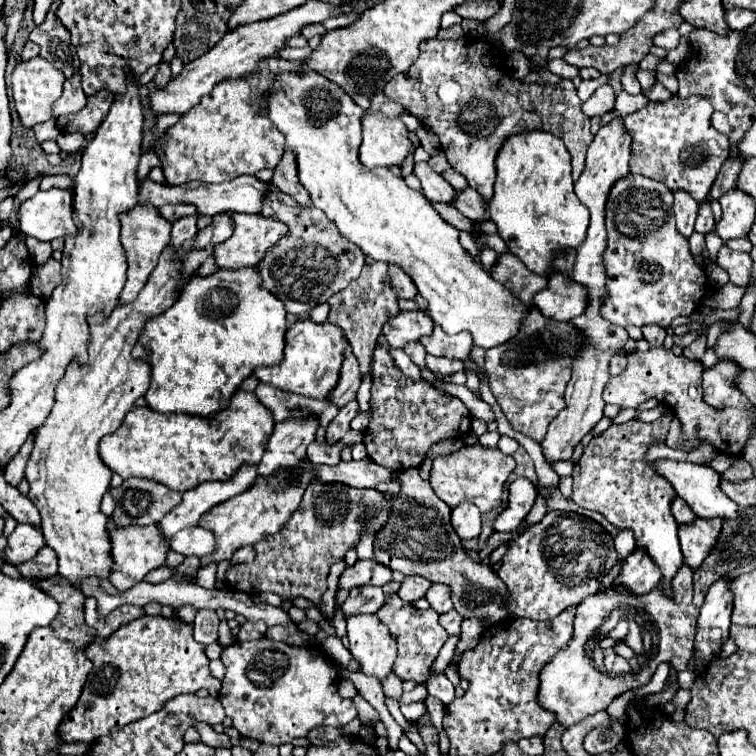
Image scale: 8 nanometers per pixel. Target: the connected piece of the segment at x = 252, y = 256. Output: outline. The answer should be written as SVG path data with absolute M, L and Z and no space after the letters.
M259 214L233 216L233 234L223 244L215 246L215 264L229 270L245 266L255 268L283 232L285 224L273 218L263 218Z

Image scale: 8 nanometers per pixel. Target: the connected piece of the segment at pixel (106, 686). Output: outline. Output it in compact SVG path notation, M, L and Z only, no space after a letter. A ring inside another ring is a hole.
M141 616L121 626L109 640L95 638L85 648L85 656L93 662L93 670L75 708L57 728L61 742L95 742L111 728L121 728L157 712L177 694L205 688L211 696L217 696L221 688L221 682L209 672L209 658L203 652L203 644L193 638L193 624L177 618Z

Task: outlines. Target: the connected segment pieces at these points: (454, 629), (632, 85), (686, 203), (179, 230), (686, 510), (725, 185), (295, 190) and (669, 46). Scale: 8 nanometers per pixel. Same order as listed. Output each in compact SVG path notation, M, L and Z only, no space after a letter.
M449 610L449 612L441 614L439 622L441 622L441 626L447 630L447 634L449 634L449 636L459 636L463 618L461 618L461 616L457 616L457 612L455 612L455 610Z
M627 64L625 70L623 70L623 76L621 76L621 84L625 86L625 92L627 94L639 94L641 92L641 84L637 82L635 78L635 72L639 70L637 64Z
M675 192L673 214L675 214L675 220L677 220L677 232L681 236L689 238L693 234L697 210L699 210L699 204L687 192Z
M197 214L185 216L185 218L177 220L177 224L173 224L173 232L171 232L171 242L169 242L169 246L173 248L175 254L179 252L179 248L183 246L185 240L189 240L189 238L193 238L193 236L197 234L195 222L197 222Z
M679 496L673 498L673 502L671 502L671 512L673 512L673 516L675 516L675 520L677 520L679 524L687 524L689 520L697 518L697 516L693 514L693 510L685 504L685 500L681 500Z
M731 156L731 158L723 164L717 180L713 182L713 186L711 186L711 190L709 190L707 202L719 200L725 192L729 192L729 190L735 188L737 176L739 176L739 172L741 172L741 164L743 164L743 160L737 160L737 156Z
M291 148L285 150L281 162L277 164L271 182L281 188L285 194L293 196L299 204L309 204L309 194L305 192L305 188L301 186L299 178L297 178L297 162L295 162L295 152Z
M677 30L659 32L659 34L653 38L653 44L659 46L659 48L665 48L665 50L673 50L673 48L677 48L677 44L679 44L679 32L677 32Z

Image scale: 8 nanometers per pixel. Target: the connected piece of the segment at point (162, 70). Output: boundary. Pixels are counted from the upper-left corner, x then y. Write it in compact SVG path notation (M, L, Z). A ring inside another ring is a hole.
M161 60L161 62L159 62L157 76L155 76L155 80L153 80L149 86L151 86L151 88L159 88L161 84L167 84L169 78L171 78L171 68L169 68L169 64L167 64L165 60Z

